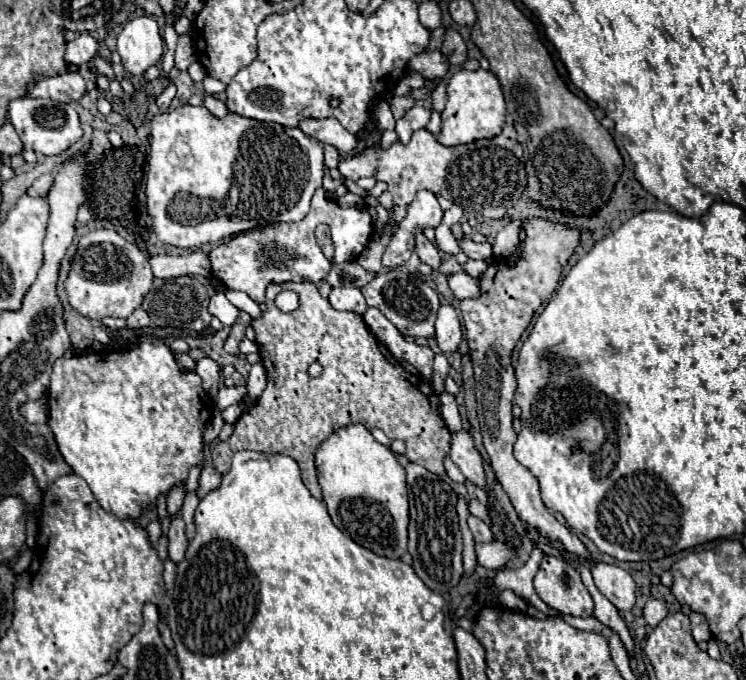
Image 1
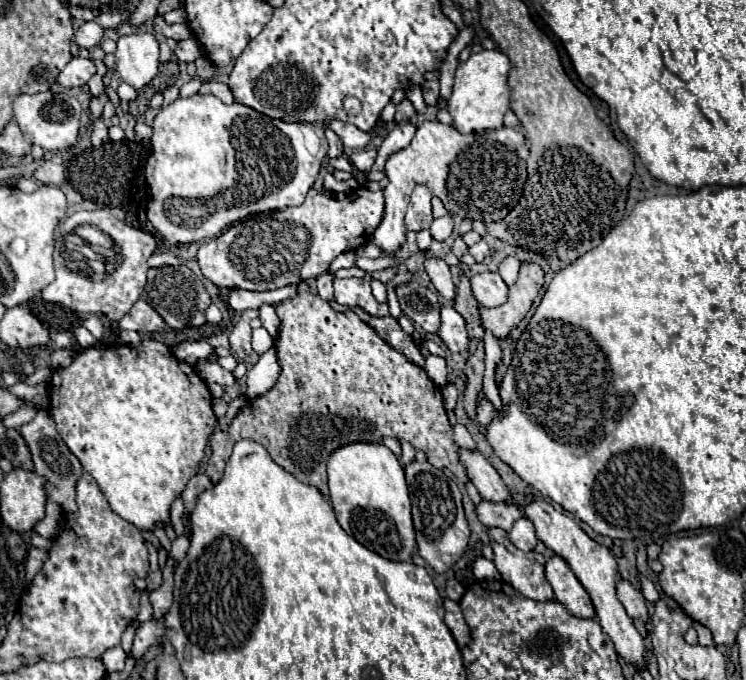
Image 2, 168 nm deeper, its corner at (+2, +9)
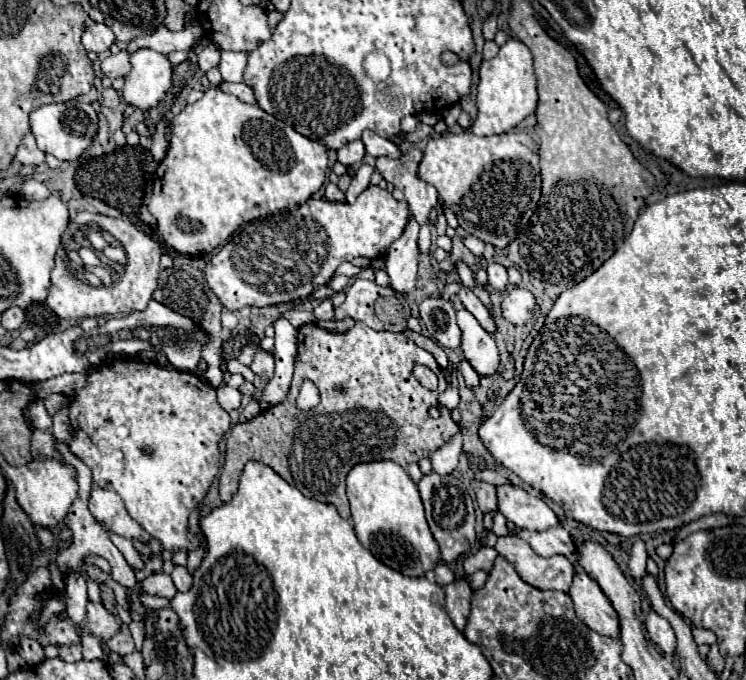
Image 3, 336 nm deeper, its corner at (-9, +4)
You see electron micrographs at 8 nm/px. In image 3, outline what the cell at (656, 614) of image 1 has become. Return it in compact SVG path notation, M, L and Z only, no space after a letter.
M638 540L632 548L632 558L630 558L630 574L634 578L642 578L646 574L646 560L648 560L648 554L646 554L646 548L644 548L644 542Z

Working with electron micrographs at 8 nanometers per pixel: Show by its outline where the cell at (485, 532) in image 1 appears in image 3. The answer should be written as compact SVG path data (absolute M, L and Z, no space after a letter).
M516 534L498 538L496 552L516 568L526 584L540 590L568 592L574 568L564 556L538 556L530 544Z

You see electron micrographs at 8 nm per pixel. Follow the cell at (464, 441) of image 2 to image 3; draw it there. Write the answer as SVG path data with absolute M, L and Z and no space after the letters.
M484 468L482 472L478 472L476 478L482 480L482 482L488 482L488 484L504 484L506 482L506 478L502 478L498 472L490 472L488 468Z

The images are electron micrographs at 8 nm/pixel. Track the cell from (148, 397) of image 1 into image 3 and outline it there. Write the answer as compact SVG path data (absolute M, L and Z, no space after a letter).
M120 358L96 368L88 374L86 386L74 392L70 426L70 450L92 470L94 486L114 490L124 500L128 514L166 550L178 552L198 546L196 536L188 532L188 516L204 500L218 474L218 444L230 430L230 416L218 404L210 384L190 372L146 364L138 358Z

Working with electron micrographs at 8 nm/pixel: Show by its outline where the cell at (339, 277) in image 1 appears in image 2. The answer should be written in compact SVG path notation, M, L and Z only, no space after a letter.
M323 273L317 277L317 293L321 299L331 301L333 297L333 275L331 273Z

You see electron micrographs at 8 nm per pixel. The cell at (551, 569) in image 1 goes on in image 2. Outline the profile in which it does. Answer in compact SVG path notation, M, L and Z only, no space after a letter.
M555 555L547 559L545 577L553 587L555 599L563 603L569 609L569 613L573 613L579 619L595 617L595 609L589 593L583 589L583 585L579 583L579 579L575 577L575 573L571 571L571 567L565 563L563 557Z

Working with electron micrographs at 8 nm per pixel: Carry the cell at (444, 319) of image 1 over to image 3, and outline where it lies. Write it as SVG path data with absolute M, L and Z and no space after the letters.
M458 312L458 326L462 330L462 352L478 374L494 374L498 368L498 348L494 338L478 324L478 320L468 312Z

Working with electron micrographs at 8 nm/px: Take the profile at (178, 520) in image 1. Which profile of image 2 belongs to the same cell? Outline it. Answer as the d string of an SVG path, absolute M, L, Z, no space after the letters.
M169 557L165 569L163 569L163 583L161 587L157 587L151 595L149 595L149 601L151 601L151 607L153 607L153 619L163 619L173 603L173 559Z

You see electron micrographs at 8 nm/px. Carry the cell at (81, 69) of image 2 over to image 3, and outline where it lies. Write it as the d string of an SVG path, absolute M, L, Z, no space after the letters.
M120 50L118 54L112 54L110 58L102 60L100 64L100 70L108 76L108 78L118 78L118 76L126 76L128 70L130 70L130 62L128 62L130 54L126 54L124 50Z

